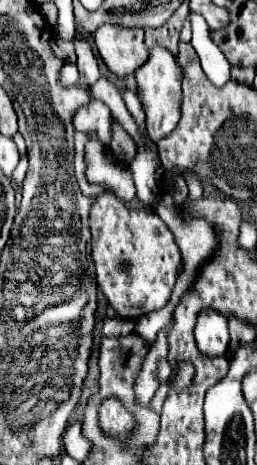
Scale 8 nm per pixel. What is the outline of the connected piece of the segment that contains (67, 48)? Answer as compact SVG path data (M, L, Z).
M53 38L51 48L53 48L53 52L55 52L59 58L63 58L65 62L75 62L73 42L65 42L65 40L61 40L61 38Z

